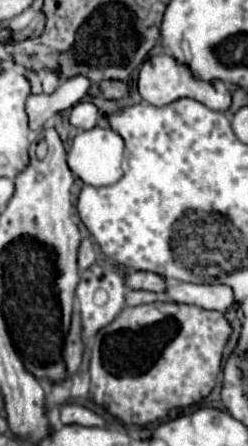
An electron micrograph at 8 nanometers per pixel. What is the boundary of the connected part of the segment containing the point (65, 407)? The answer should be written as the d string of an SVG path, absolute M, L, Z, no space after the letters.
M62 404L60 408L62 424L80 424L80 426L106 426L106 420L94 410L80 404Z

